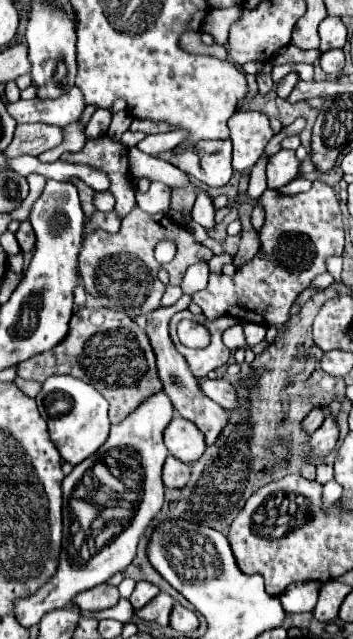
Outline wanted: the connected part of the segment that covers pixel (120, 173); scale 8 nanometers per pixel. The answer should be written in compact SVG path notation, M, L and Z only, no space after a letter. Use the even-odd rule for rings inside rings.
M101 135L97 139L87 139L85 147L77 153L63 153L63 161L71 163L87 163L95 169L107 171L111 179L111 193L115 195L115 211L119 211L121 217L125 217L135 207L135 195L129 187L129 161L127 161L127 147L119 141L113 141L107 135Z

